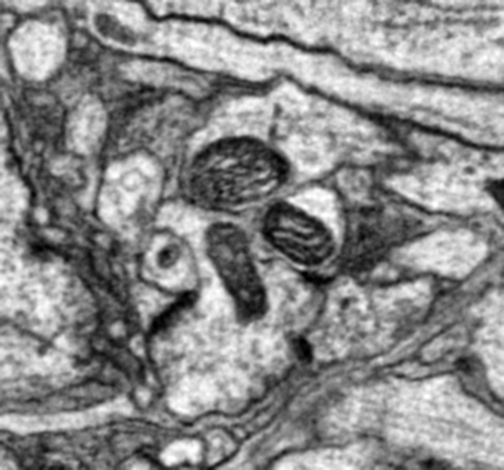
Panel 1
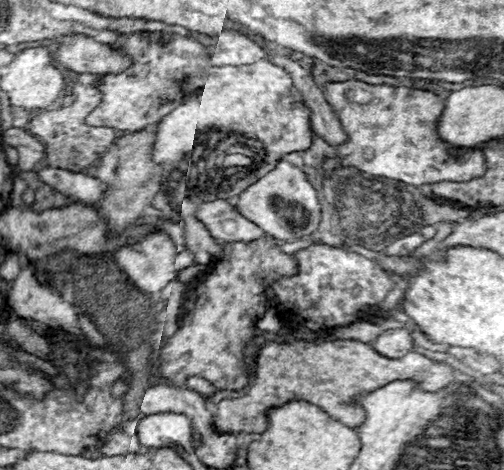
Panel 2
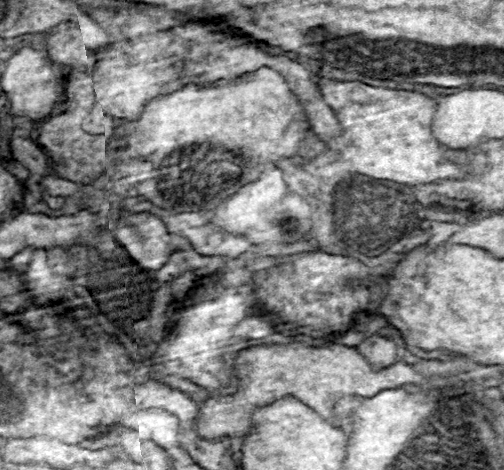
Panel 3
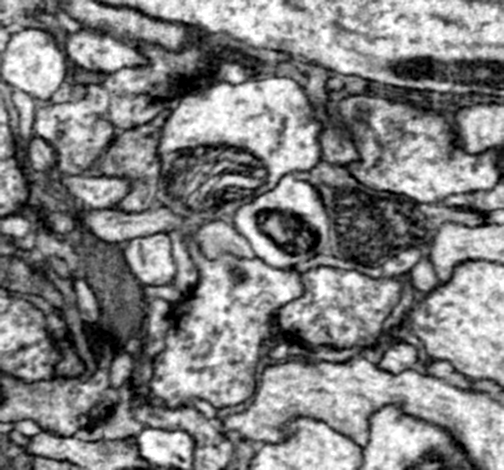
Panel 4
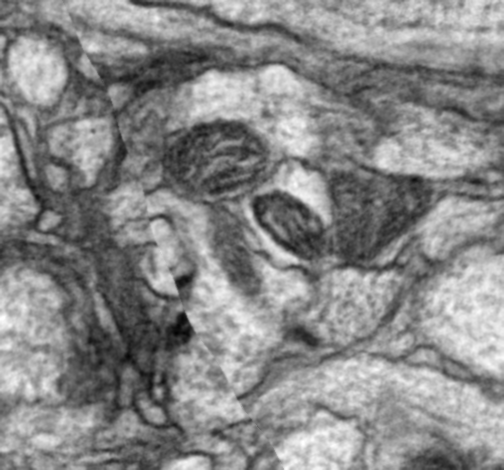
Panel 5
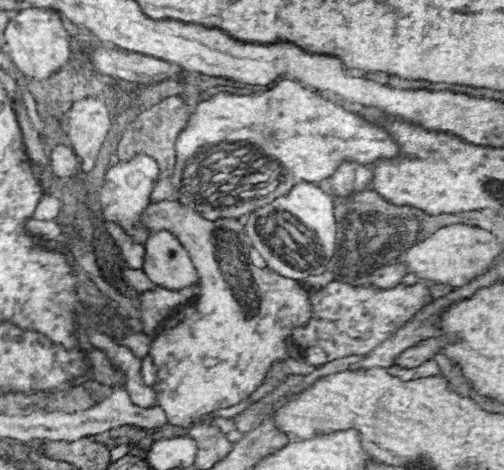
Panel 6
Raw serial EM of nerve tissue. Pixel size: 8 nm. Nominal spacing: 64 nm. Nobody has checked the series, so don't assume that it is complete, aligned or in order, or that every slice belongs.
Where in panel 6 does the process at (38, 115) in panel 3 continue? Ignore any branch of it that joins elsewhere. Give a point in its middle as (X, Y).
(37, 40)

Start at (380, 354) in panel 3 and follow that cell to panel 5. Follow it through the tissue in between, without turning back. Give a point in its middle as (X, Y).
(398, 347)

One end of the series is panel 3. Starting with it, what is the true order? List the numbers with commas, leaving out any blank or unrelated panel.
3, 2, 4, 5, 6, 1

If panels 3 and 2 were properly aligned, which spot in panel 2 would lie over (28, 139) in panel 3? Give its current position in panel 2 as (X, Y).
(22, 129)

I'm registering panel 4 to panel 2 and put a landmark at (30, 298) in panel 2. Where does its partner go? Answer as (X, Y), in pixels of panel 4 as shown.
(44, 269)

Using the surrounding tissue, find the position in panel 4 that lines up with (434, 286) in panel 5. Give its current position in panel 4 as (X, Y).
(450, 304)

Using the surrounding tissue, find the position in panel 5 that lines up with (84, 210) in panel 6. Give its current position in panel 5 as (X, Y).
(89, 223)

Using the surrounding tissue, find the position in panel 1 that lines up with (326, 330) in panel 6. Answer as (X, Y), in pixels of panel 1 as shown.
(333, 325)

